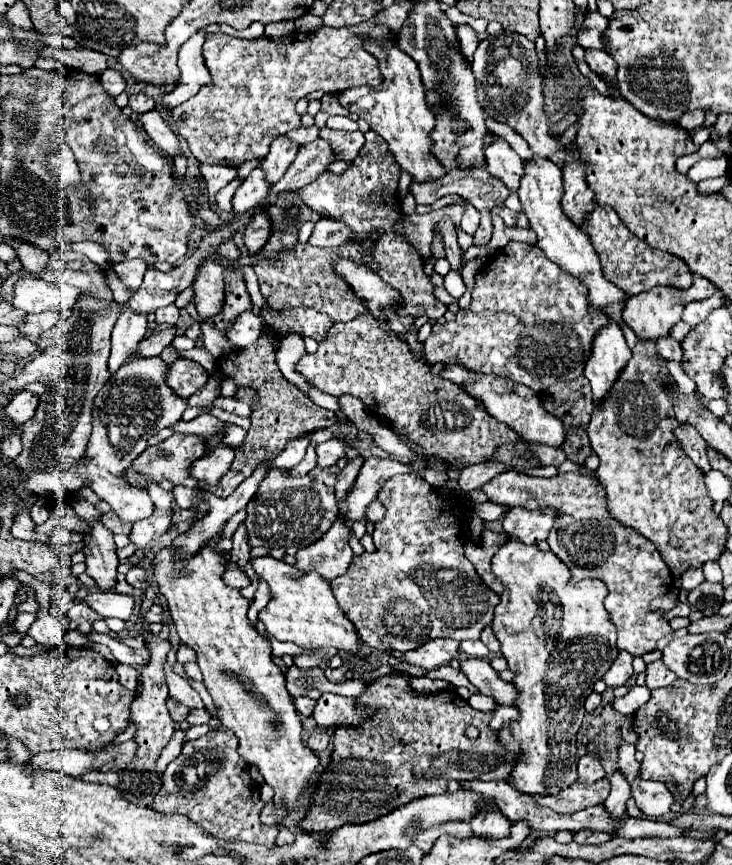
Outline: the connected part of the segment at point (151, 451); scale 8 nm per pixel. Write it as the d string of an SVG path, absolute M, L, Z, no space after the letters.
M172 434L170 438L166 438L164 442L160 442L158 446L150 446L146 448L134 462L132 468L128 468L126 476L128 480L132 480L132 484L136 486L146 486L146 480L152 478L154 482L160 480L170 480L172 484L182 484L182 486L198 486L198 480L194 476L190 476L190 468L196 460L200 460L202 456L208 454L208 444L202 436L192 436L192 434Z

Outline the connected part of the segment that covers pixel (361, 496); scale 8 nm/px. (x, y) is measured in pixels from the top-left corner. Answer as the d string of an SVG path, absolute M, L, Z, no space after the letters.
M368 458L360 468L356 484L338 502L340 516L346 524L366 518L366 506L378 498L378 490L396 474L412 472L410 462L400 462L396 458Z

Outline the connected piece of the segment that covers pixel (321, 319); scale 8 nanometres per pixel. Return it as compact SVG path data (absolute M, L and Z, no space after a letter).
M270 306L260 308L256 314L262 318L260 338L246 348L232 350L228 354L222 354L220 358L216 358L216 366L220 366L220 372L224 376L232 378L238 388L252 388L260 398L256 404L252 404L250 428L244 438L244 444L240 444L240 448L234 450L236 456L230 466L230 474L224 474L220 478L218 486L210 486L210 484L202 486L204 490L208 490L220 498L230 496L258 468L258 464L264 464L264 462L276 458L292 438L310 434L320 428L332 428L336 424L336 414L332 414L326 408L316 406L298 388L290 388L288 380L278 372L278 366L276 366L278 336L296 332L300 336L312 336L314 340L320 342L334 322L324 314L278 314L276 316L276 314L272 314Z

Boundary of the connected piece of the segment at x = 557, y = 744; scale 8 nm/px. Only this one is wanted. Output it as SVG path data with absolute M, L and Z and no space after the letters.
M512 538L492 558L492 572L504 582L504 592L508 596L502 598L502 602L496 606L492 630L496 640L500 642L502 656L510 660L508 668L514 672L512 684L518 690L514 706L520 714L514 722L498 730L498 742L516 756L516 764L506 782L528 796L552 796L572 786L578 778L576 734L586 714L584 702L592 694L594 682L604 676L604 672L618 656L616 628L612 626L612 622L608 622L610 618L604 608L604 584L596 578L584 578L578 584L569 585L568 566L564 566L552 552L540 552L536 546L526 546L520 544L520 540Z

